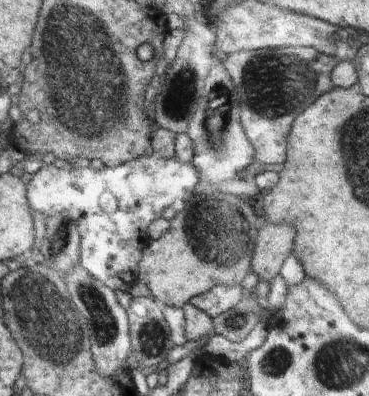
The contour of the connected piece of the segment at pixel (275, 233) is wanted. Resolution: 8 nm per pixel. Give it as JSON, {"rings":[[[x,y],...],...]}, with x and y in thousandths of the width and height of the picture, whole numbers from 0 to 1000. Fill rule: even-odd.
{"rings":[[[713,563],[705,581],[702,629],[688,634],[688,657],[680,659],[680,689],[696,697],[702,712],[729,715],[756,694],[759,674],[778,646],[794,639],[794,604],[799,604],[799,578],[789,568],[718,568]]]}

